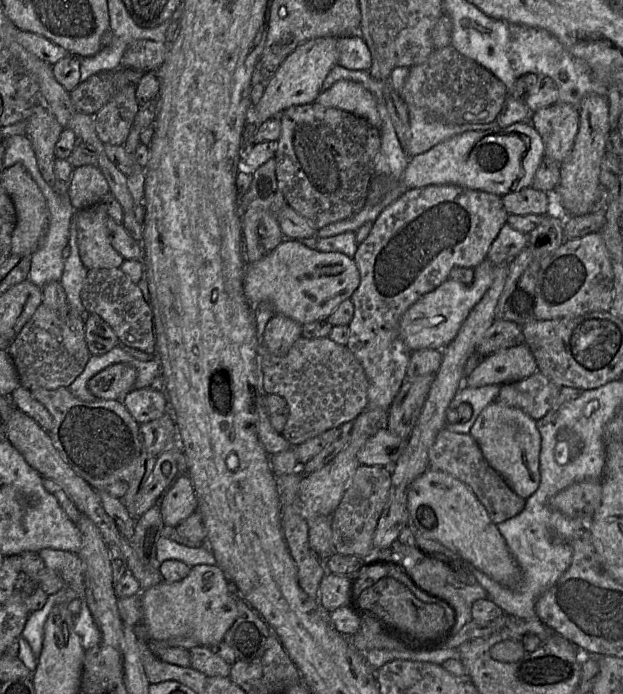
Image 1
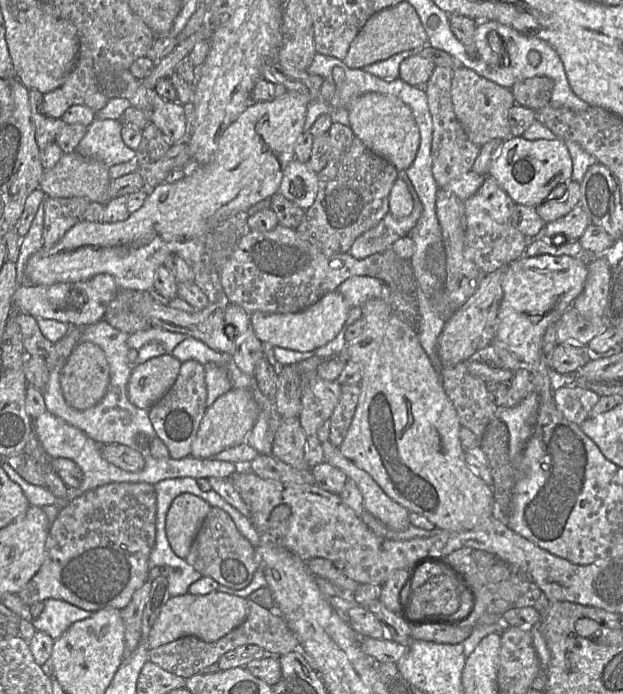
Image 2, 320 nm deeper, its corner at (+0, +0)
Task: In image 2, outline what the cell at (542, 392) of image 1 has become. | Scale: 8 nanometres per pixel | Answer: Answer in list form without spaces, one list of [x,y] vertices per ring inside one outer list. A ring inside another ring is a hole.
[[[558,385],[554,389],[558,410],[568,421],[578,425],[589,416],[599,398],[597,393],[576,385]]]

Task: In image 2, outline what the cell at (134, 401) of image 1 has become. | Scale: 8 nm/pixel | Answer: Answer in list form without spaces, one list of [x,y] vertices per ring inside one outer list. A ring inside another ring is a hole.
[[[189,360],[181,364],[177,379],[170,390],[148,410],[156,435],[167,447],[170,458],[190,456],[192,443],[208,408],[206,399],[205,368],[199,362]]]

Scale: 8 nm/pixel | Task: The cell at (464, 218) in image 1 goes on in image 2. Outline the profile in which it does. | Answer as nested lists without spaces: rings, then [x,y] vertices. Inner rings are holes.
[[[485,177],[482,186],[463,202],[465,229],[465,257],[472,260],[486,275],[524,255],[529,239],[511,223],[516,203],[492,177]]]

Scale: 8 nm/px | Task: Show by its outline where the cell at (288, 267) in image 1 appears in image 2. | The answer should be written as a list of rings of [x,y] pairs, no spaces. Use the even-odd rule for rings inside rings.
[[[335,290],[324,295],[318,302],[303,311],[291,314],[252,312],[251,326],[256,336],[268,348],[281,347],[299,352],[309,352],[333,340],[343,327],[351,307],[343,295]]]

